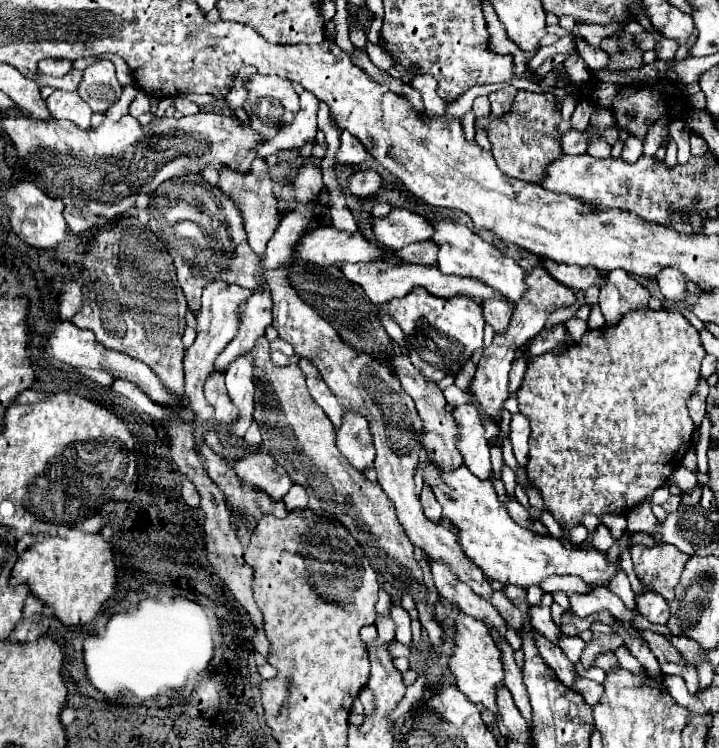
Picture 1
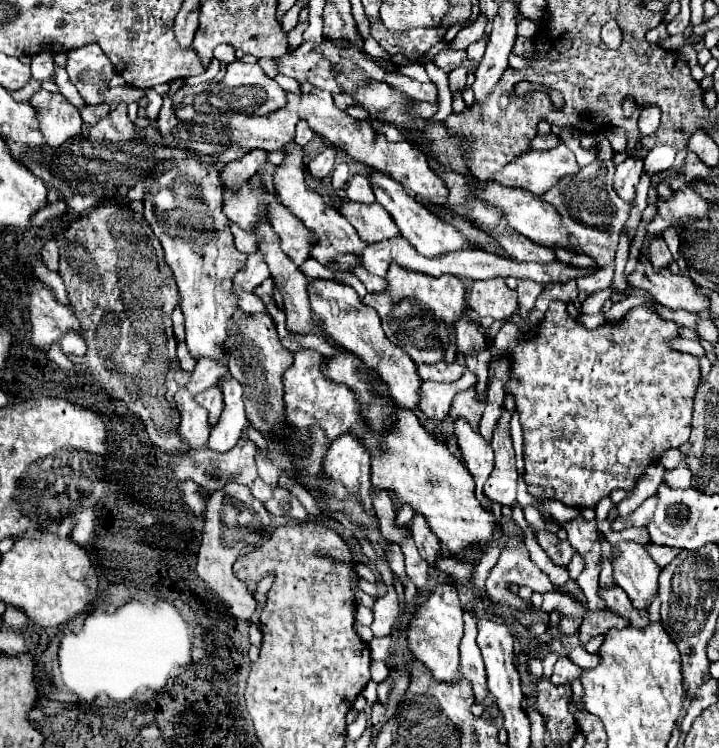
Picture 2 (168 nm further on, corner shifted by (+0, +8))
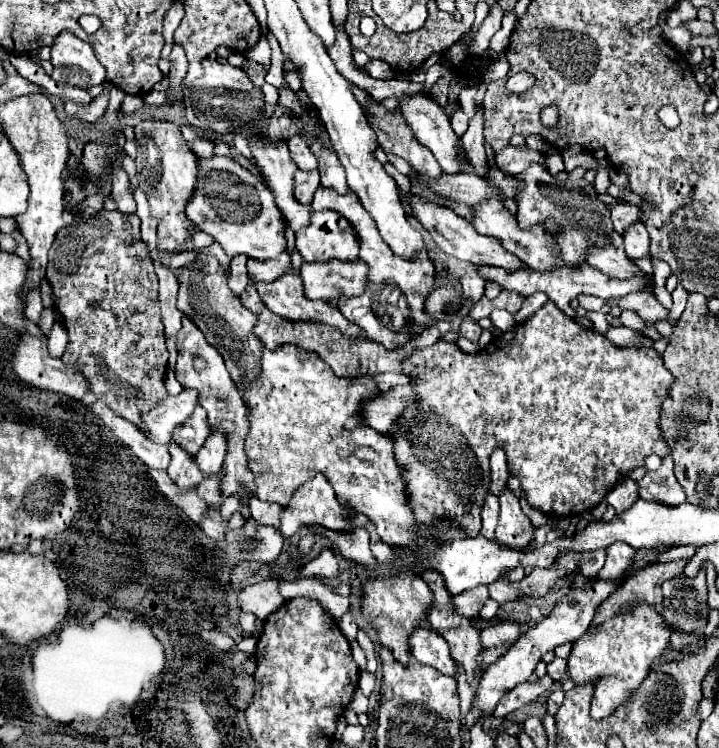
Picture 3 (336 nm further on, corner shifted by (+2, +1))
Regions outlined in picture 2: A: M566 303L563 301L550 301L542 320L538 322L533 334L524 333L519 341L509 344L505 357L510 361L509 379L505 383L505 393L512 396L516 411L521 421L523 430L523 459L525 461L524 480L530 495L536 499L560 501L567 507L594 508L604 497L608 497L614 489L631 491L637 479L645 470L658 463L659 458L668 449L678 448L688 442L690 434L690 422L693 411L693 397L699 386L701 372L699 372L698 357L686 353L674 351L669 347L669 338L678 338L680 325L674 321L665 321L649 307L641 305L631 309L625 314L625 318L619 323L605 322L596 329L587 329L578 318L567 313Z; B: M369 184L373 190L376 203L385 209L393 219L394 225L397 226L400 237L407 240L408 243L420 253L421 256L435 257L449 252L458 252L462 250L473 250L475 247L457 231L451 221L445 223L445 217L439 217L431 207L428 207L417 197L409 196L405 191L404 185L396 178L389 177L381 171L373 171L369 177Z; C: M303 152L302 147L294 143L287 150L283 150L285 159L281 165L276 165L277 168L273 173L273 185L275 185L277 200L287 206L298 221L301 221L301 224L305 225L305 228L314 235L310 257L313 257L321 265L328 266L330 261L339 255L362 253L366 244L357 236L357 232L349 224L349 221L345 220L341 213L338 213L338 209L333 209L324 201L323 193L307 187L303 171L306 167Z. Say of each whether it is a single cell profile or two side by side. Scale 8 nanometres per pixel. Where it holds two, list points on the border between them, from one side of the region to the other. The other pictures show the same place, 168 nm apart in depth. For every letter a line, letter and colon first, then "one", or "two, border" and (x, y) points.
A: one
B: one
C: one

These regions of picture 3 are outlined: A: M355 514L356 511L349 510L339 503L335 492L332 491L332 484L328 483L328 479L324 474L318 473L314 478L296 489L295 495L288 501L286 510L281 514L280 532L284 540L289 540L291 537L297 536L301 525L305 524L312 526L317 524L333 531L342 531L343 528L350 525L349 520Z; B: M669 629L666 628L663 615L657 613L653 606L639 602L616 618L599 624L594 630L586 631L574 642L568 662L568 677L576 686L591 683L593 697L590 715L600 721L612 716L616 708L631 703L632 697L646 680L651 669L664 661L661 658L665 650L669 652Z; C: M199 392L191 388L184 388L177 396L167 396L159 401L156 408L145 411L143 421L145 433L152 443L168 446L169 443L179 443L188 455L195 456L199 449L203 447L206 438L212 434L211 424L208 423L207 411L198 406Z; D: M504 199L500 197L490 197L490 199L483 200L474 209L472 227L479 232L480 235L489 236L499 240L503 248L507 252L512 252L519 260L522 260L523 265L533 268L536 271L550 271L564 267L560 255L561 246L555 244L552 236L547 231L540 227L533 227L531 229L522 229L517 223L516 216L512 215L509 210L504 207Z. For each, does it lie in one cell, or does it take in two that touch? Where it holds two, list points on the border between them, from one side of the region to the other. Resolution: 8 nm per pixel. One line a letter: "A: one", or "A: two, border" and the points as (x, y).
A: one
B: one
C: two, border (197, 405), (171, 434), (172, 442)
D: one

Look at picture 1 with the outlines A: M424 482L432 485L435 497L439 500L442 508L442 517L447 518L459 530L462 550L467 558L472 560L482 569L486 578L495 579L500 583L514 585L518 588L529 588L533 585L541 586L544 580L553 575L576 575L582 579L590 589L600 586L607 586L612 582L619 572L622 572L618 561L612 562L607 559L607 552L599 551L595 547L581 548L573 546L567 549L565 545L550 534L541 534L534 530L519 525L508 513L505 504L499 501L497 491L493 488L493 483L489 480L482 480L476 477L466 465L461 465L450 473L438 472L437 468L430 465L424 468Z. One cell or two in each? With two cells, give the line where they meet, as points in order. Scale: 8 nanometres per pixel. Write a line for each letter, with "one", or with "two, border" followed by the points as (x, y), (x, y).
A: one

